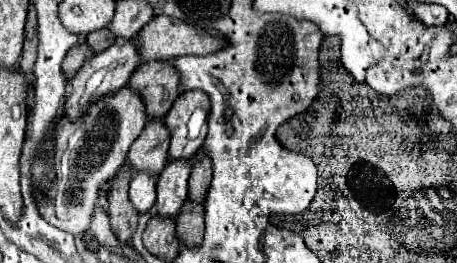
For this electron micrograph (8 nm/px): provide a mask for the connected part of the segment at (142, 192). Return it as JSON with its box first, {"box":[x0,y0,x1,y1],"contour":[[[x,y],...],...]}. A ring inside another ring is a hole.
{"box":[129,171,157,213],"contour":[[[139,171],[139,173],[133,175],[129,197],[131,197],[131,203],[135,205],[135,209],[139,213],[145,213],[153,207],[153,203],[155,203],[155,183],[157,183],[157,175],[153,175],[149,171]]]}

